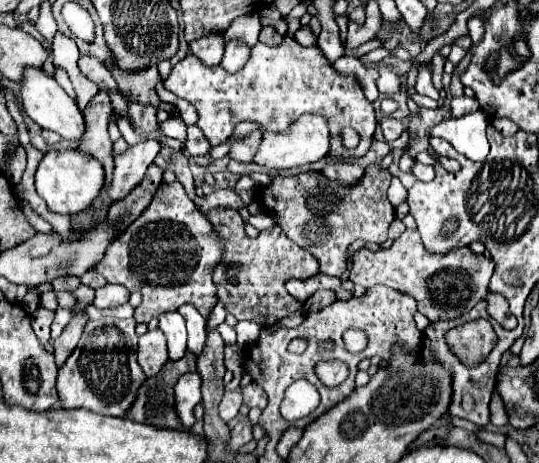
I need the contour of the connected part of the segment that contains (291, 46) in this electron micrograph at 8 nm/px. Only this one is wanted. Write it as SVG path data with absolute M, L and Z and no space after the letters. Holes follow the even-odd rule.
M285 37L279 47L267 47L263 43L257 43L251 49L249 61L237 73L227 73L219 65L217 67L205 67L195 55L187 55L183 61L179 61L171 69L171 73L163 81L163 85L165 85L167 91L175 93L177 97L183 97L189 103L193 103L193 107L199 113L197 127L205 133L205 137L209 139L211 145L225 143L229 139L229 135L233 133L235 125L245 121L245 119L247 121L257 121L263 127L263 131L285 131L299 115L315 113L315 115L327 117L329 123L331 123L331 153L329 153L331 157L363 157L371 147L371 137L373 137L375 127L377 127L373 105L365 99L357 79L337 73L327 63L327 59L319 51L319 47L301 47L291 37ZM345 127L353 127L359 133L361 141L355 149L347 149L341 143L341 129L345 129Z

